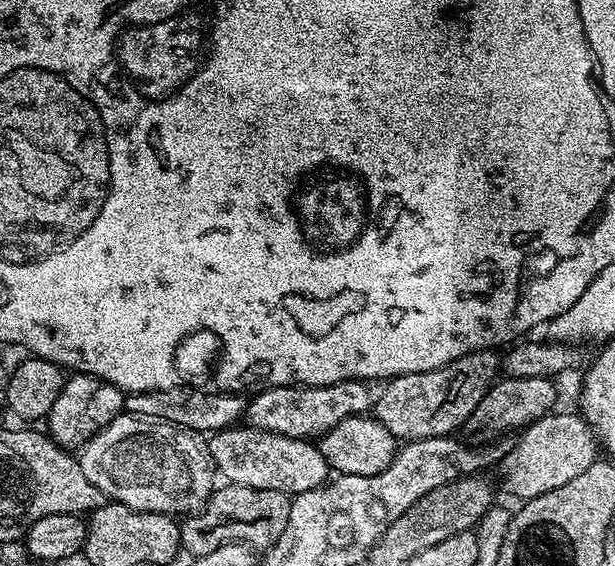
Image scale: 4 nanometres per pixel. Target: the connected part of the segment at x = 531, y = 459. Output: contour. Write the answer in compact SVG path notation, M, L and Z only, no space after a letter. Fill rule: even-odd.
M549 412L537 422L531 422L519 435L518 441L513 445L512 451L502 459L504 466L504 486L519 500L527 500L534 496L542 496L542 492L550 492L554 488L560 488L562 484L568 484L574 480L574 476L586 472L590 464L597 461L598 438L591 426L584 421L579 413L556 414Z

